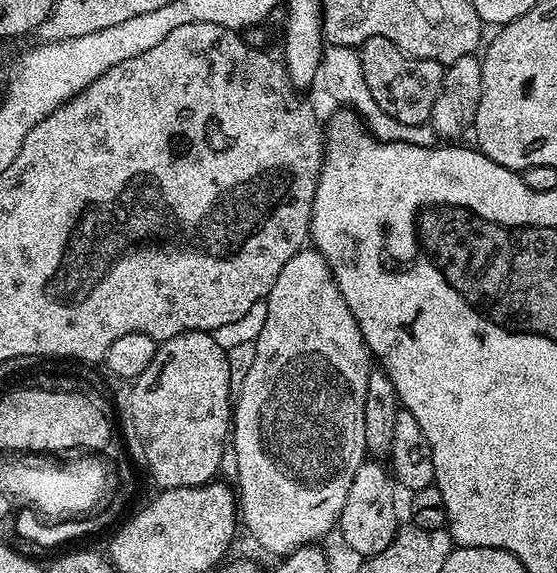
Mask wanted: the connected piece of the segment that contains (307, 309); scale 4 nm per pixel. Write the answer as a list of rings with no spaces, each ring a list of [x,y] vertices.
[[[303,249],[298,251],[292,257],[292,261],[288,261],[288,265],[284,265],[284,269],[280,269],[280,277],[276,277],[276,285],[272,285],[272,289],[267,293],[264,302],[268,305],[268,318],[264,321],[264,329],[260,329],[260,337],[256,340],[256,361],[252,361],[252,369],[248,369],[248,377],[244,377],[244,385],[240,385],[240,389],[236,392],[236,398],[232,403],[232,455],[234,451],[234,467],[238,470],[238,483],[236,482],[236,495],[240,500],[240,523],[243,528],[250,530],[250,535],[263,547],[266,551],[271,551],[277,557],[285,557],[291,555],[296,549],[301,547],[309,547],[322,541],[326,534],[336,527],[340,513],[344,509],[344,501],[348,497],[348,489],[352,489],[352,481],[356,477],[356,469],[360,469],[360,465],[367,462],[368,454],[364,437],[364,407],[365,407],[365,389],[368,385],[368,379],[372,370],[372,356],[366,349],[366,342],[358,328],[356,317],[352,317],[352,309],[348,309],[348,301],[344,301],[344,297],[340,293],[340,289],[334,280],[334,274],[330,272],[330,267],[326,263],[326,259],[320,252],[313,249]]]

